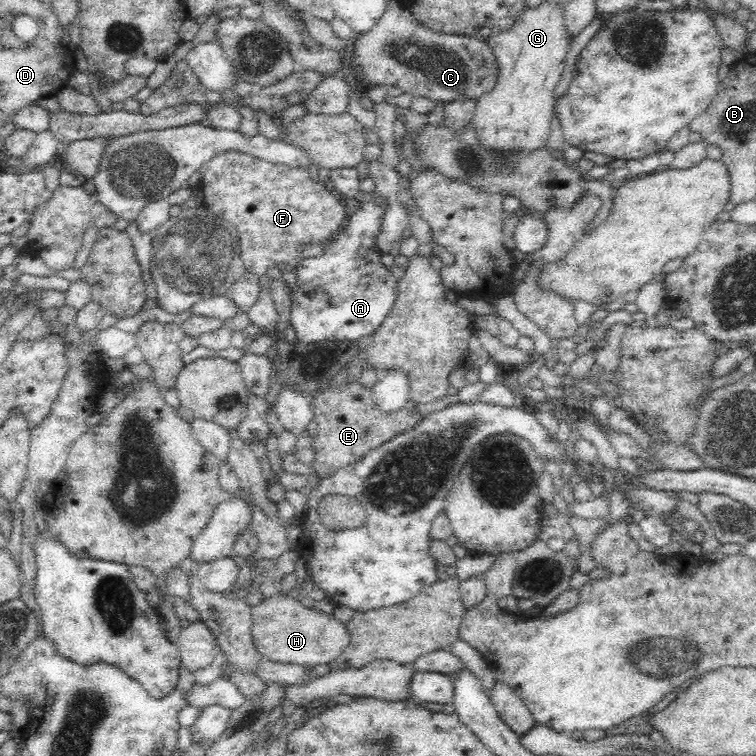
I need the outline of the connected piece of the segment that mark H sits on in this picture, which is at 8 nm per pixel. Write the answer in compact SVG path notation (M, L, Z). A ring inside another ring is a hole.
M274 594L263 599L251 610L252 642L258 653L274 662L299 664L322 671L336 660L350 644L346 625L339 619L313 608L305 607L290 594Z

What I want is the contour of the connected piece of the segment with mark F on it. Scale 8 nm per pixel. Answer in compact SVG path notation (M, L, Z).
M224 151L202 164L199 172L200 180L197 186L203 194L203 206L230 222L237 230L240 259L245 271L256 277L267 274L269 269L278 267L279 264L297 265L300 260L299 254L308 244L324 247L324 244L328 244L334 238L334 234L342 230L346 222L343 197L330 186L324 187L318 181L312 181L306 168L272 163L238 151Z

